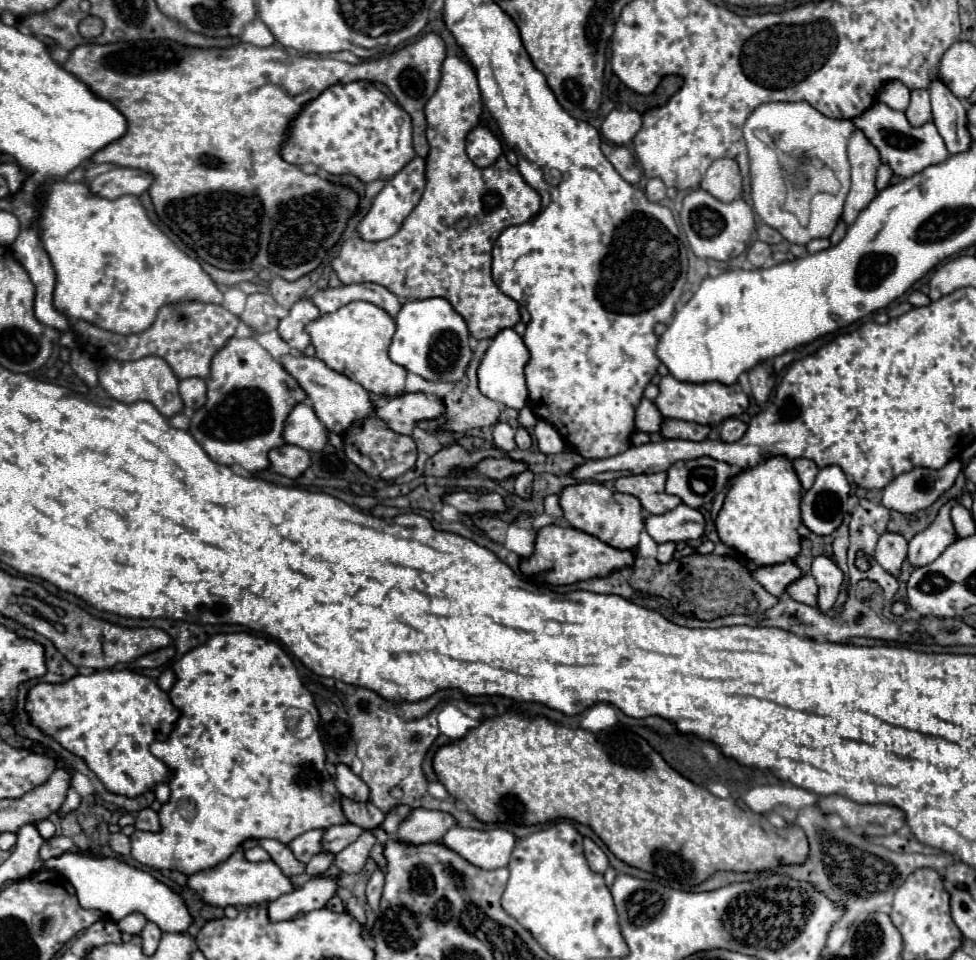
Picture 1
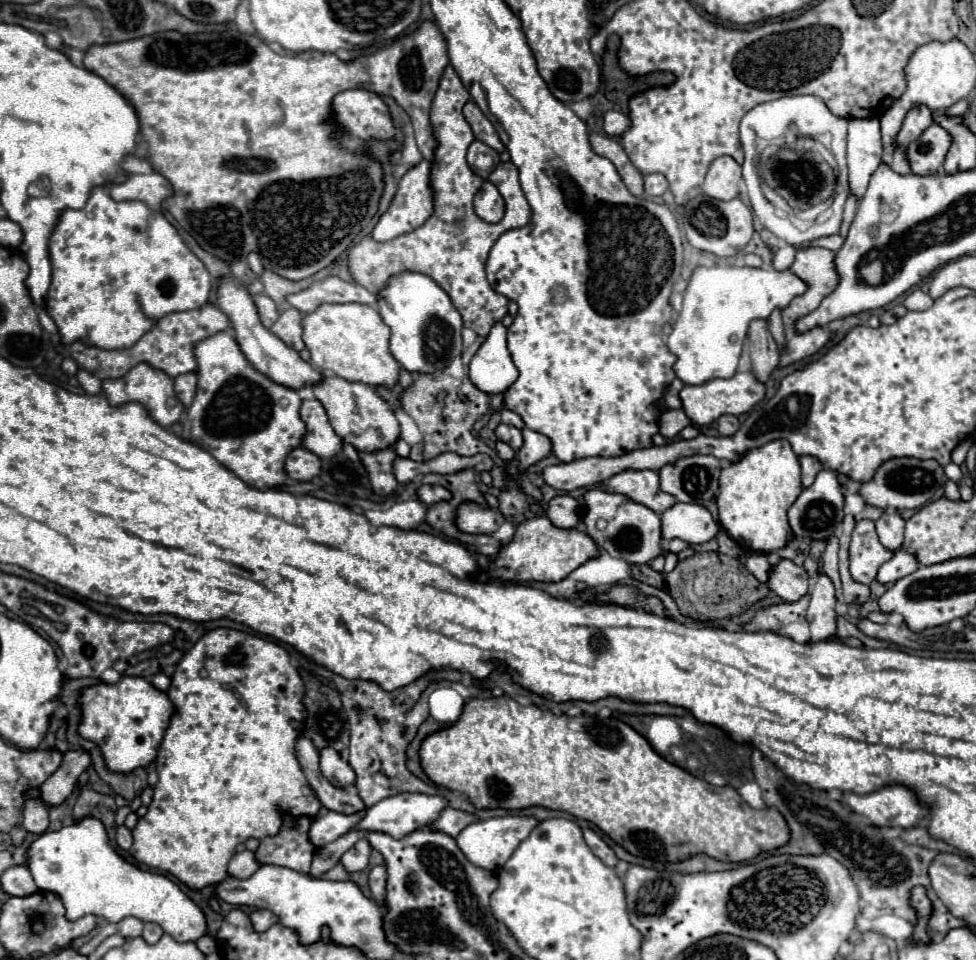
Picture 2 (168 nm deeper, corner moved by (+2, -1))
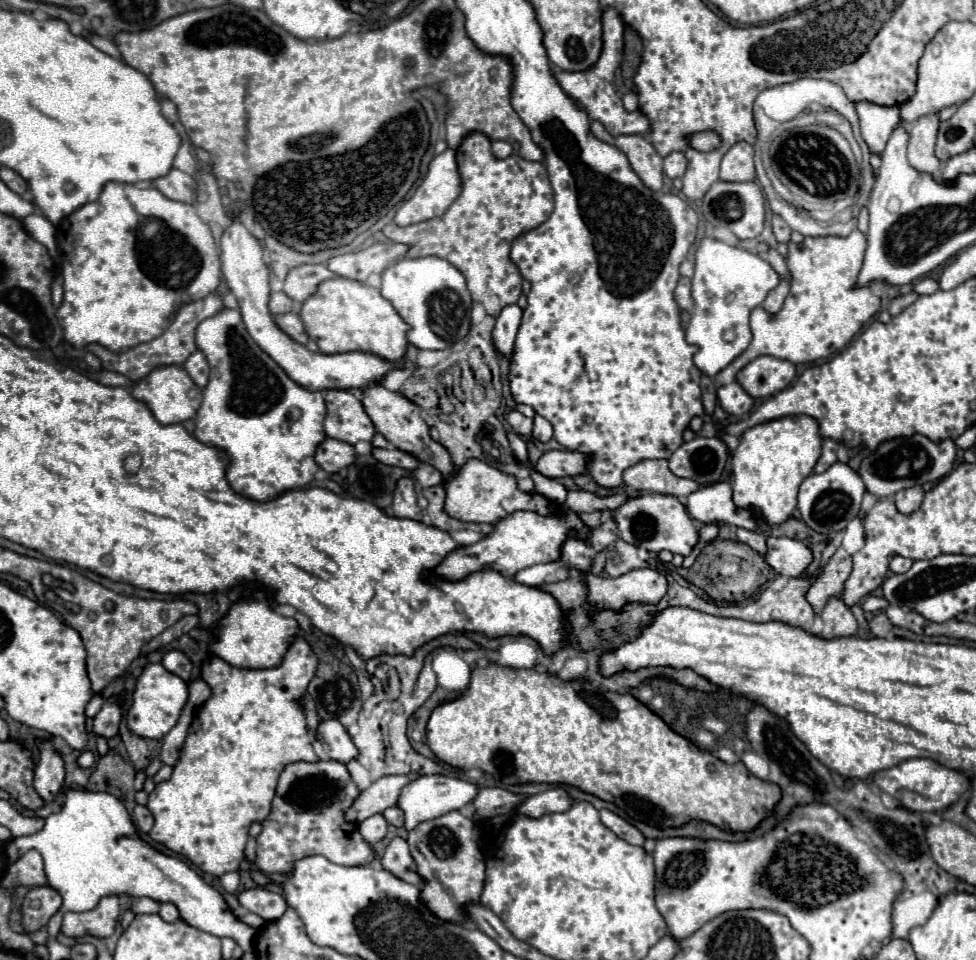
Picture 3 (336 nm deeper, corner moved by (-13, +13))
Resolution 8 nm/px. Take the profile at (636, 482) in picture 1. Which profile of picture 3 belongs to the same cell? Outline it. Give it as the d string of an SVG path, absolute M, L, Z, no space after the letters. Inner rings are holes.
M642 460L624 472L624 484L632 490L688 496L698 490L698 484L688 478L678 478L670 472L666 460Z

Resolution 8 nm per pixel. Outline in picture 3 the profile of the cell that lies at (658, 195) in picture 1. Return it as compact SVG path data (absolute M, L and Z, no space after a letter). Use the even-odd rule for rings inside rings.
M672 152L664 158L664 174L668 178L682 176L686 172L686 166L688 166L688 160L686 160L684 152Z

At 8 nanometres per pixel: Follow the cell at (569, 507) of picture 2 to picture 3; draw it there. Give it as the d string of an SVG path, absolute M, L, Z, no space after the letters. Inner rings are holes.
M572 490L572 492L568 492L568 498L564 504L572 512L580 514L580 512L594 512L594 510L616 510L624 502L628 502L630 498L636 498L636 496L642 496L642 494L636 490L626 490L626 494L614 494L614 496L600 498L586 490Z

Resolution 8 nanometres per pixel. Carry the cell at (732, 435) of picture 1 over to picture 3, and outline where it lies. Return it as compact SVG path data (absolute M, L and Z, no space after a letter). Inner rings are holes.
M854 230L846 238L804 238L800 244L788 242L788 270L792 276L790 294L778 314L768 314L762 306L750 312L750 346L732 360L724 370L714 376L718 388L720 406L734 416L744 416L752 410L752 396L738 384L736 374L754 358L770 354L776 358L790 360L794 364L806 364L828 358L842 350L860 328L880 310L882 300L874 296L870 286L856 286L858 272L862 268L862 256L866 250L866 236Z

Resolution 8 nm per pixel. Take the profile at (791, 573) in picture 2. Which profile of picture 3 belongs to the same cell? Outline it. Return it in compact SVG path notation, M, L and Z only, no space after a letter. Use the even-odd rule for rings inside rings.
M768 536L766 546L768 546L768 550L766 550L764 558L778 574L798 578L812 562L810 548L804 546L800 540Z

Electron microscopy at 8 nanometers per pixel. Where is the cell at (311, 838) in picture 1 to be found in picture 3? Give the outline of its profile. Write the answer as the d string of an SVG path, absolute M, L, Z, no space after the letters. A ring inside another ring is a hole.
M410 772L410 774L402 774L402 776L394 774L394 776L378 778L366 790L360 792L360 796L356 798L356 804L352 804L352 808L346 812L348 820L358 824L376 812L384 812L386 808L394 806L398 802L402 788L420 776L422 776L420 772Z

